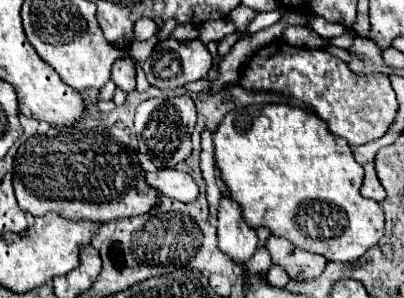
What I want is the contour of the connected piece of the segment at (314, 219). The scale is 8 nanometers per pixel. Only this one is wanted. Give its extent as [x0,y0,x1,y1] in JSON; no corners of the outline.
[215,103,383,263]

